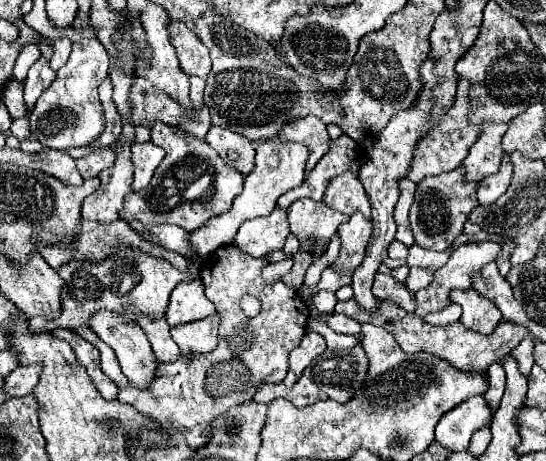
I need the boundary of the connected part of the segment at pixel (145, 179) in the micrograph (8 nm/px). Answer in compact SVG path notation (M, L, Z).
M133 143L131 145L131 163L133 163L133 191L141 191L149 185L153 171L159 167L163 161L165 151L159 149L157 145L149 143Z

